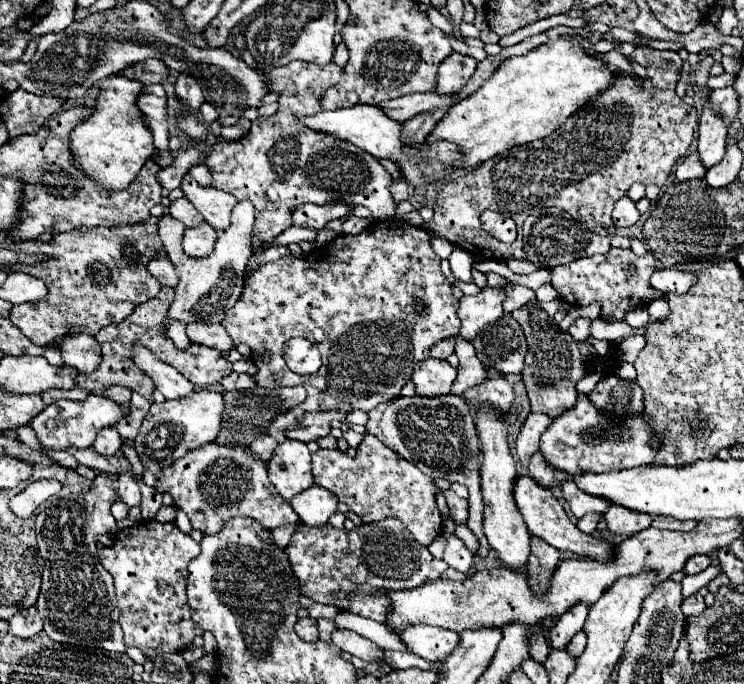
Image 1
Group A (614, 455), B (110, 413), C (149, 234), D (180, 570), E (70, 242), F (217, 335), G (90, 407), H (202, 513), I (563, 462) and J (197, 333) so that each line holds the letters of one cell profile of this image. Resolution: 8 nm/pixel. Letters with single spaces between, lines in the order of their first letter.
A I
B G
C E
D
F J
H

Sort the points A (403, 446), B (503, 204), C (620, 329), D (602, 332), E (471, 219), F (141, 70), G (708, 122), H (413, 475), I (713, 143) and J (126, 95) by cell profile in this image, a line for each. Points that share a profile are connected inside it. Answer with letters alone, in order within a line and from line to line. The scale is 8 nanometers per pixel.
A
B E
C D
F
G I
H
J

